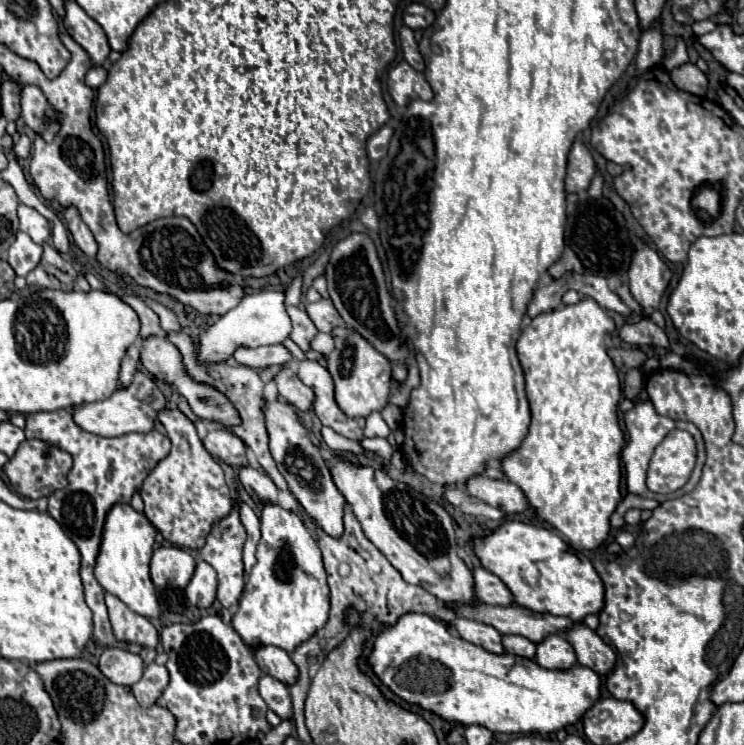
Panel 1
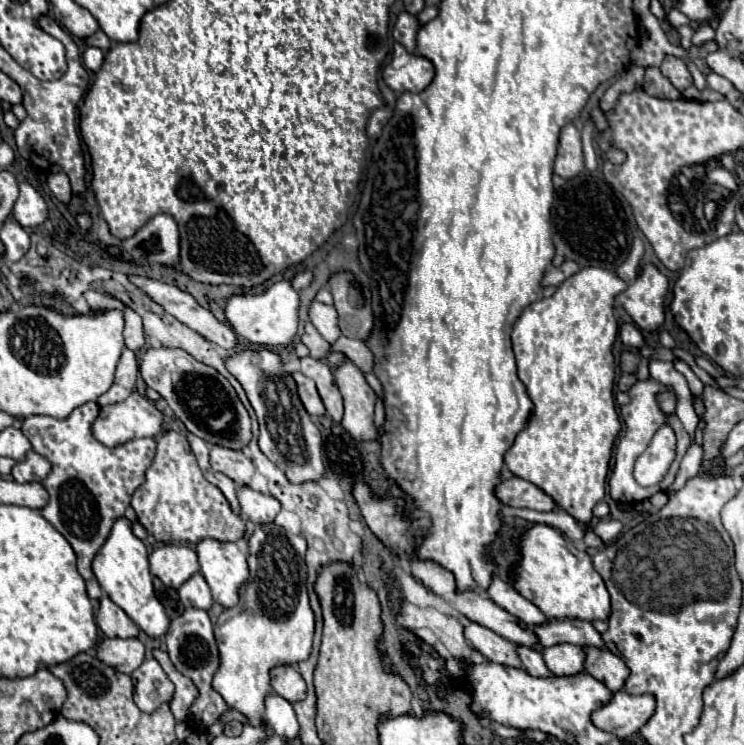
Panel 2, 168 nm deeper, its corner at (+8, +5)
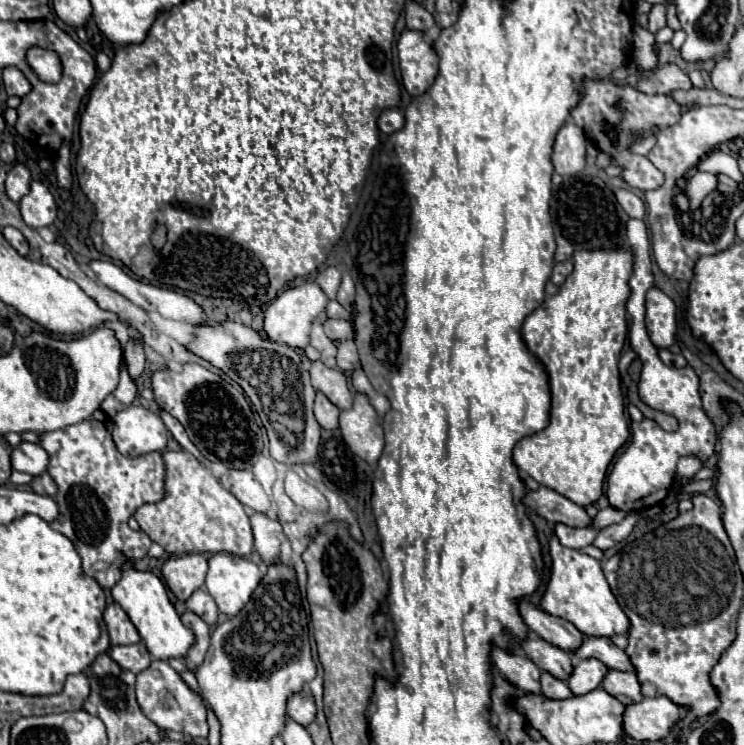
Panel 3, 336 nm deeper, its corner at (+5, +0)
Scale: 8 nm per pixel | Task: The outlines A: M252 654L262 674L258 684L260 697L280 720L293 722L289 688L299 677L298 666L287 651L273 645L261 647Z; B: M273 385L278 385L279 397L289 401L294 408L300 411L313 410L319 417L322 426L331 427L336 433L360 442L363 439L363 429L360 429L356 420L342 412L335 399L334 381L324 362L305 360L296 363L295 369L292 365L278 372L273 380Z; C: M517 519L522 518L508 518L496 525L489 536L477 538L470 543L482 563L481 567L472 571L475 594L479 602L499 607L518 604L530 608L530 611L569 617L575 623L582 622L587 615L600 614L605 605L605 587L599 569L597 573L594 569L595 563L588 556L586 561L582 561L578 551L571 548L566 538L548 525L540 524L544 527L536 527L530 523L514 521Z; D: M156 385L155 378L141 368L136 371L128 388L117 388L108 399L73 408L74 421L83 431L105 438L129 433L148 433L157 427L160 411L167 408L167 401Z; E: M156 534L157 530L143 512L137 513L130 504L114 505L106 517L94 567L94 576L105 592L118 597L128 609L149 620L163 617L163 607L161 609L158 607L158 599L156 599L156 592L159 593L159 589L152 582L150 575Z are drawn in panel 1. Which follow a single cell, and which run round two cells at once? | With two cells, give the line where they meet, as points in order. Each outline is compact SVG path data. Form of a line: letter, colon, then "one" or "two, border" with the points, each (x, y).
A: two, border (262, 675), (264, 673), (269, 674), (280, 680), (288, 688)
B: two, border (295, 369), (294, 371), (297, 376), (314, 393), (313, 409)
C: two, border (481, 566), (493, 572), (504, 583), (511, 592), (515, 603)
D: one
E: one

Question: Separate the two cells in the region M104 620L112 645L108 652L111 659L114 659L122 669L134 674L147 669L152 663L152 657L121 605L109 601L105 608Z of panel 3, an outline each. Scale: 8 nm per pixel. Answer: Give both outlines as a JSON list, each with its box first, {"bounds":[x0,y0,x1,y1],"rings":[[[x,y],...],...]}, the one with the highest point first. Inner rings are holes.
[{"bounds":[104,601,142,646],"rings":[[[109,601],[105,608],[104,620],[112,646],[134,645],[142,642],[135,625],[117,602]]]},{"bounds":[108,642,152,674],"rings":[[[139,642],[134,645],[117,645],[111,646],[108,655],[114,659],[116,663],[131,673],[139,674],[139,672],[147,669],[152,663],[152,657],[147,651],[145,643]]]}]

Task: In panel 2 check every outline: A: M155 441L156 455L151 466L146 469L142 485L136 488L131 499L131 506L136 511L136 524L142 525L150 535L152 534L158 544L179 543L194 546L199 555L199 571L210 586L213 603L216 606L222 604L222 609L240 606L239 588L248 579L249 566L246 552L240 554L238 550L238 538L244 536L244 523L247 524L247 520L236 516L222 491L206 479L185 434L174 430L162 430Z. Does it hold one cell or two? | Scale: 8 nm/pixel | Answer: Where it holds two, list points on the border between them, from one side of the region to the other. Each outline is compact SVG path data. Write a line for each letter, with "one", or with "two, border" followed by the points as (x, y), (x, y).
A: two, border (237, 542), (220, 540), (214, 537), (203, 537), (194, 546)

